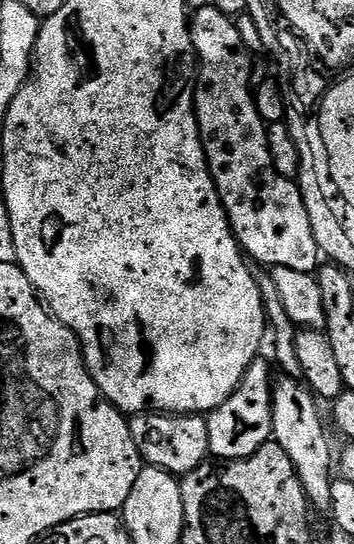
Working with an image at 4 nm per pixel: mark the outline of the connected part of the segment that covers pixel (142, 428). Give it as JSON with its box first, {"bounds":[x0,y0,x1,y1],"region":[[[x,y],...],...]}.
{"bounds":[130,413,211,475],"region":[[[137,413],[130,418],[130,422],[133,443],[137,443],[137,451],[144,466],[163,469],[167,473],[176,475],[186,475],[208,460],[211,448],[209,447],[206,416],[194,413]]]}

